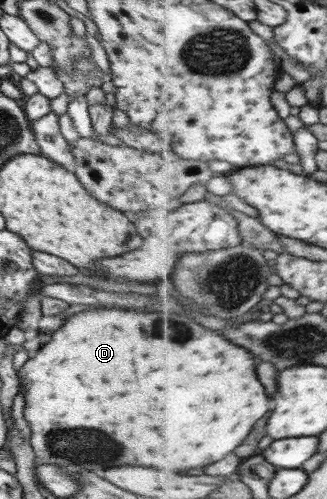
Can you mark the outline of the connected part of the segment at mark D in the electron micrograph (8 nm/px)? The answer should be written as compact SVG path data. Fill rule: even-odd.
M93 309L93 311L81 311L73 317L65 319L59 329L51 333L51 339L38 348L39 351L27 359L18 371L18 377L23 383L23 419L27 422L30 431L30 446L35 457L33 465L55 465L65 468L77 467L77 469L109 469L119 465L141 465L141 467L153 467L159 471L185 471L185 469L197 469L207 467L211 463L217 463L225 459L229 453L233 453L253 431L255 423L271 411L271 401L267 397L267 391L263 383L257 379L257 363L251 353L247 353L241 347L231 345L225 337L219 337L215 331L201 327L195 323L195 331L183 339L181 335L157 335L147 333L139 327L137 315L131 311L113 311L113 309Z

